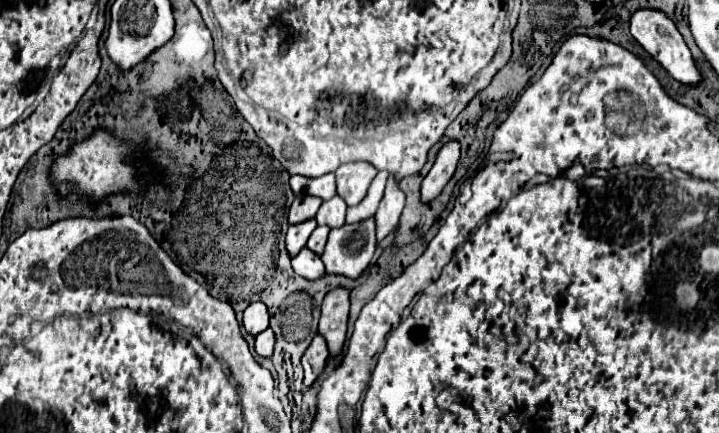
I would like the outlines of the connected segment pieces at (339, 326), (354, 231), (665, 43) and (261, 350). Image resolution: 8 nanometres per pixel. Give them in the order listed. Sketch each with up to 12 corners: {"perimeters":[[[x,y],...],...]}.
{"perimeters":[[[337,287],[321,305],[319,335],[331,357],[347,335],[349,291]],[[375,221],[331,229],[325,273],[357,279],[375,253]],[[639,9],[631,35],[679,83],[697,85],[695,67],[675,23]],[[265,329],[255,337],[255,353],[271,357],[275,335]]]}

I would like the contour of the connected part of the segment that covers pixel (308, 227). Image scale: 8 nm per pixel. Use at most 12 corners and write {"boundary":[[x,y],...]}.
{"boundary":[[315,219],[287,229],[285,247],[295,257],[317,227]]}

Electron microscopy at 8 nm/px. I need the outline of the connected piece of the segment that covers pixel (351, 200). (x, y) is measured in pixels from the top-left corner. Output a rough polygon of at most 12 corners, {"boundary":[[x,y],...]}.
{"boundary":[[369,163],[335,171],[337,195],[361,203],[377,171]]}

